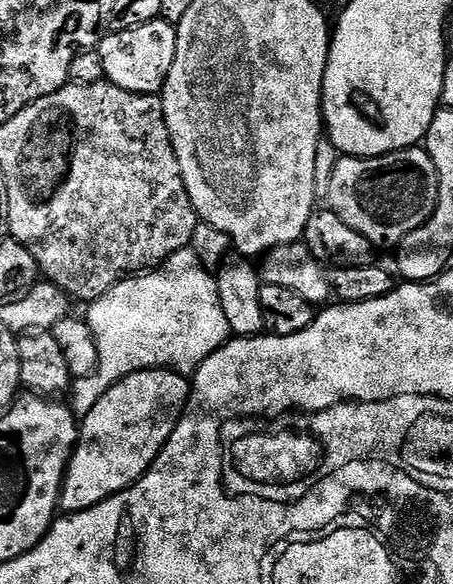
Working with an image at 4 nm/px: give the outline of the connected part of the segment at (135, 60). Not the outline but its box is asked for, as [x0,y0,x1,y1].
[97,18,177,95]

